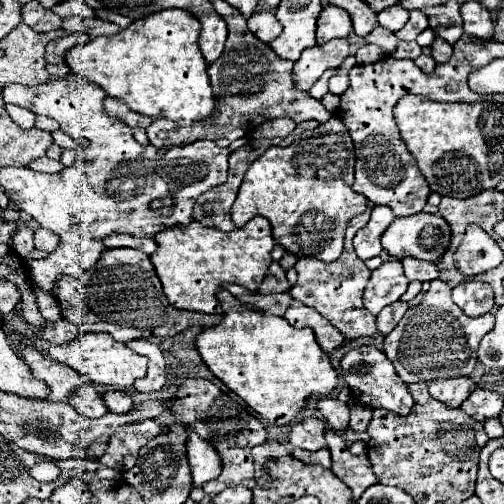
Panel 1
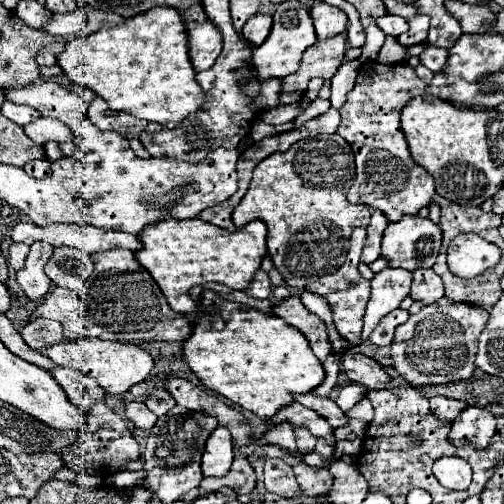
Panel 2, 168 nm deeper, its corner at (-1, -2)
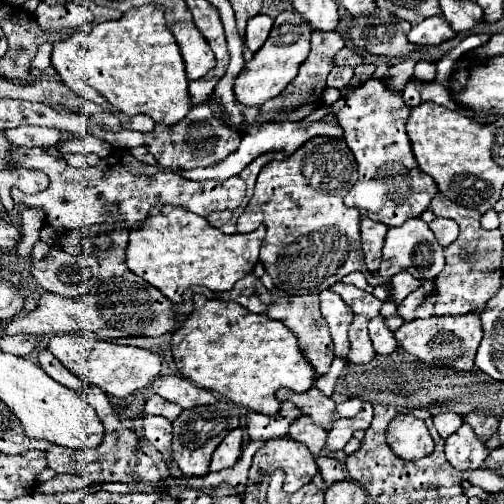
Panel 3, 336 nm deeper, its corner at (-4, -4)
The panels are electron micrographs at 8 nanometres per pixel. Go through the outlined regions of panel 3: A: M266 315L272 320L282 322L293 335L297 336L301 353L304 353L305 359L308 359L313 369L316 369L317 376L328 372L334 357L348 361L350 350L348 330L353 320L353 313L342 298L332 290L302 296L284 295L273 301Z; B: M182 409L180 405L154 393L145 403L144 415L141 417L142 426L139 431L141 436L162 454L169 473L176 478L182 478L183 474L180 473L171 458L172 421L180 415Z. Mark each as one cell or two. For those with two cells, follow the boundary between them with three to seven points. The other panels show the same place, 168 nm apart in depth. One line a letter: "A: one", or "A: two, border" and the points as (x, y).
A: two, border (318, 294), (319, 311), (321, 317), (326, 322), (334, 356)
B: two, border (144, 414), (163, 416), (171, 422)

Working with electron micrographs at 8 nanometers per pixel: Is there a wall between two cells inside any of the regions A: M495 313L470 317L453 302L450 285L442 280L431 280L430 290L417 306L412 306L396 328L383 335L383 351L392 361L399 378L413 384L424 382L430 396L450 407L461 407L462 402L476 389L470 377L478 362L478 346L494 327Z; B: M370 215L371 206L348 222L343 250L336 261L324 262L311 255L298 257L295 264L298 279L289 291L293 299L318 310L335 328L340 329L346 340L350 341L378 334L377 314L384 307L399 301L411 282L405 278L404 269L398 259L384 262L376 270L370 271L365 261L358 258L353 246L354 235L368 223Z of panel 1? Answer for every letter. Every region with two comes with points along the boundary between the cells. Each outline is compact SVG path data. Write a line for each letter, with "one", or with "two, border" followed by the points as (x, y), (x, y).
A: two, border (469, 377), (462, 375), (434, 380), (428, 385)
B: two, border (372, 271), (362, 291), (362, 303), (371, 313), (376, 315)

